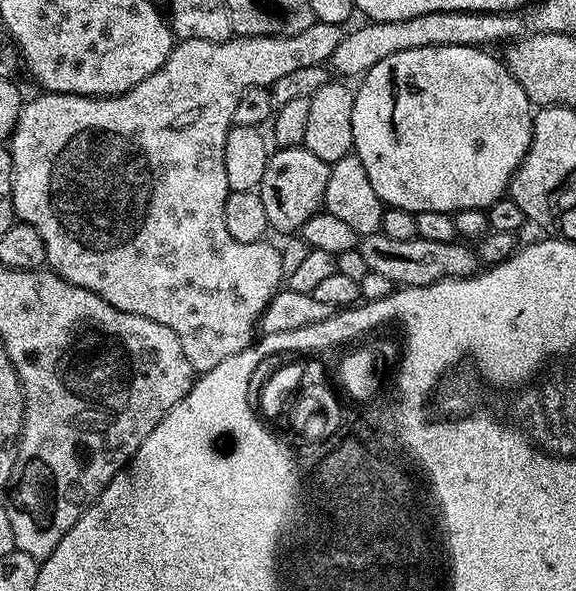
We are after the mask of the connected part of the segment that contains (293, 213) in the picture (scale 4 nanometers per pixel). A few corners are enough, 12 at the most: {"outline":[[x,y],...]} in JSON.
{"outline":[[304,145],[267,158],[256,188],[271,228],[323,210],[330,164]]}

